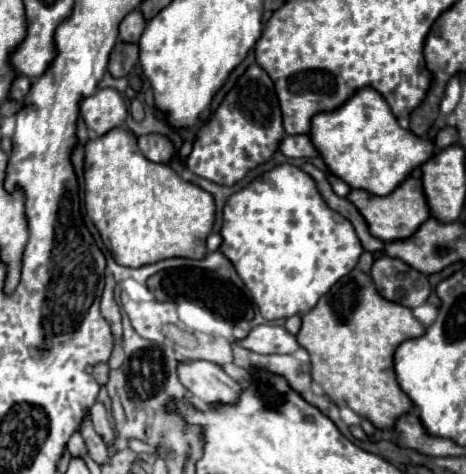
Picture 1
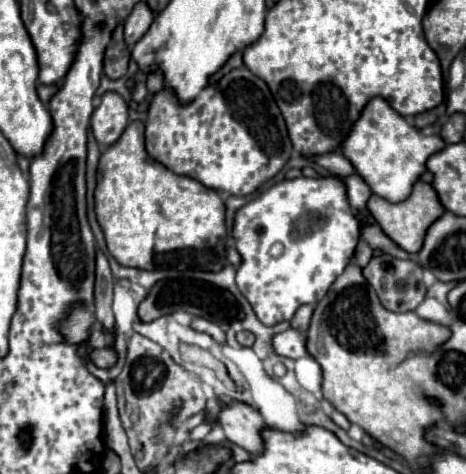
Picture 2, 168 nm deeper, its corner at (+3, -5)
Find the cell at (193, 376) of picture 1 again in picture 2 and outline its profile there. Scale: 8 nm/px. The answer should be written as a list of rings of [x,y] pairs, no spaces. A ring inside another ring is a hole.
[[[235,402],[233,406],[223,408],[217,420],[221,422],[229,442],[245,448],[251,456],[263,454],[261,432],[267,428],[267,424],[255,408]]]

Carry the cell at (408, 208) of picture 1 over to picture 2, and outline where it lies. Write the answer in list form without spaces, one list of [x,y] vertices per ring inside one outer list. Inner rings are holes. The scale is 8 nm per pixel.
[[[421,180],[413,186],[413,192],[411,192],[411,196],[407,200],[393,204],[393,202],[389,202],[389,200],[373,194],[369,198],[367,208],[371,210],[371,214],[375,216],[377,224],[383,228],[383,232],[393,242],[397,242],[403,250],[407,250],[409,254],[417,254],[417,250],[421,250],[421,242],[425,238],[425,230],[445,212],[445,208],[441,206],[441,202],[439,202],[437,192],[433,190],[433,186],[427,184],[427,182],[421,182]]]

